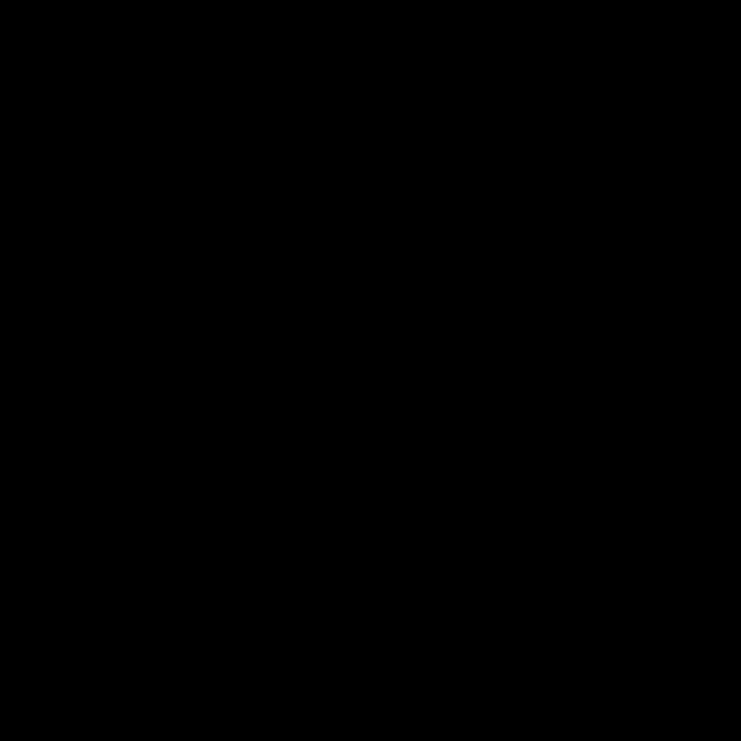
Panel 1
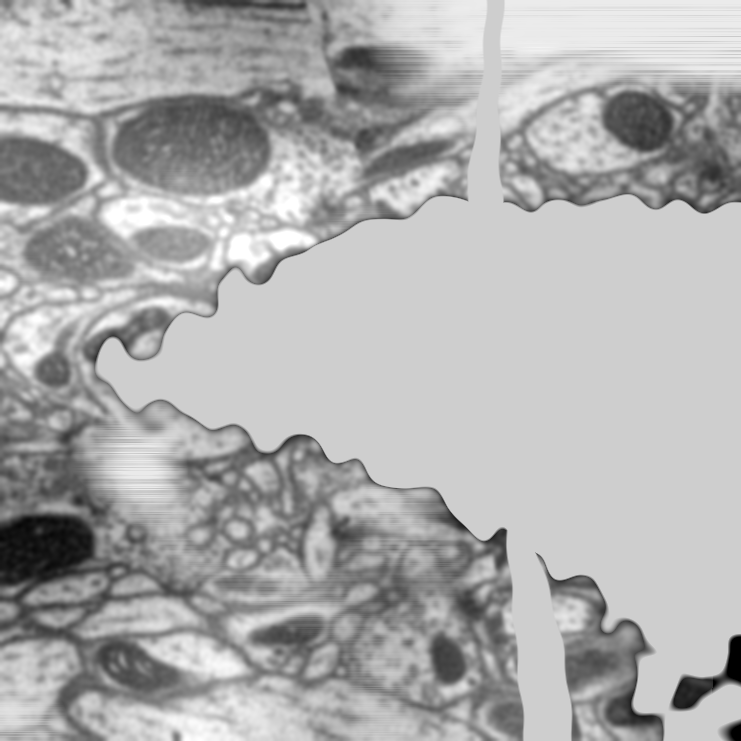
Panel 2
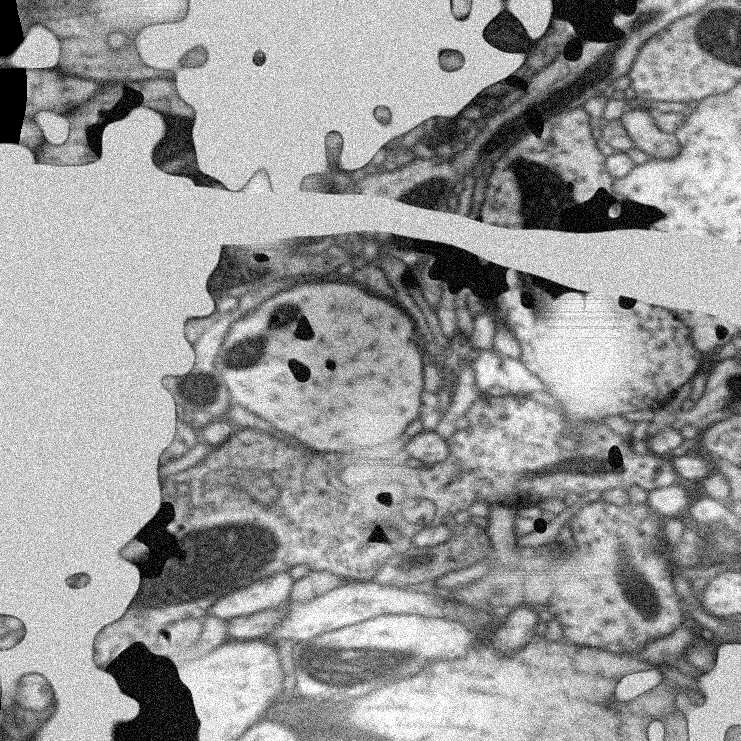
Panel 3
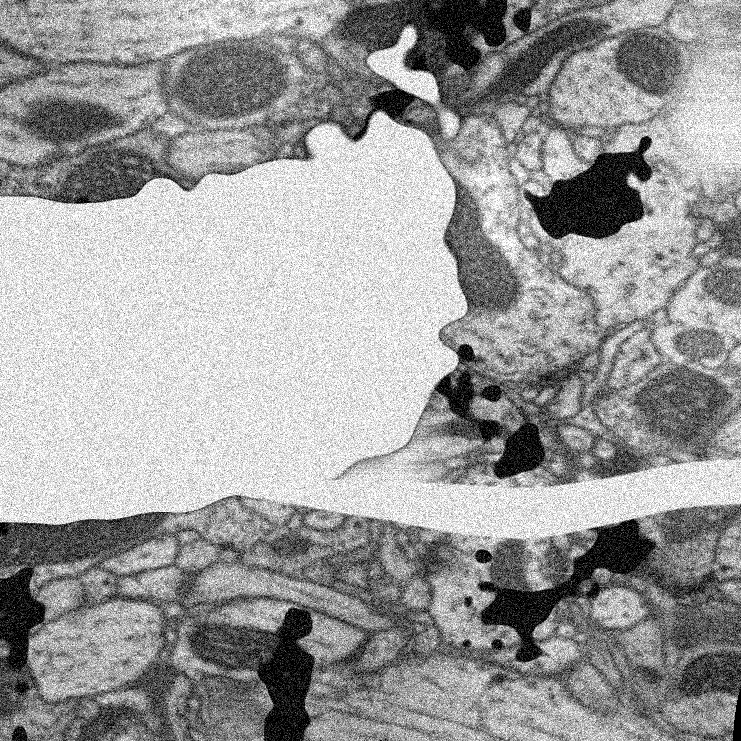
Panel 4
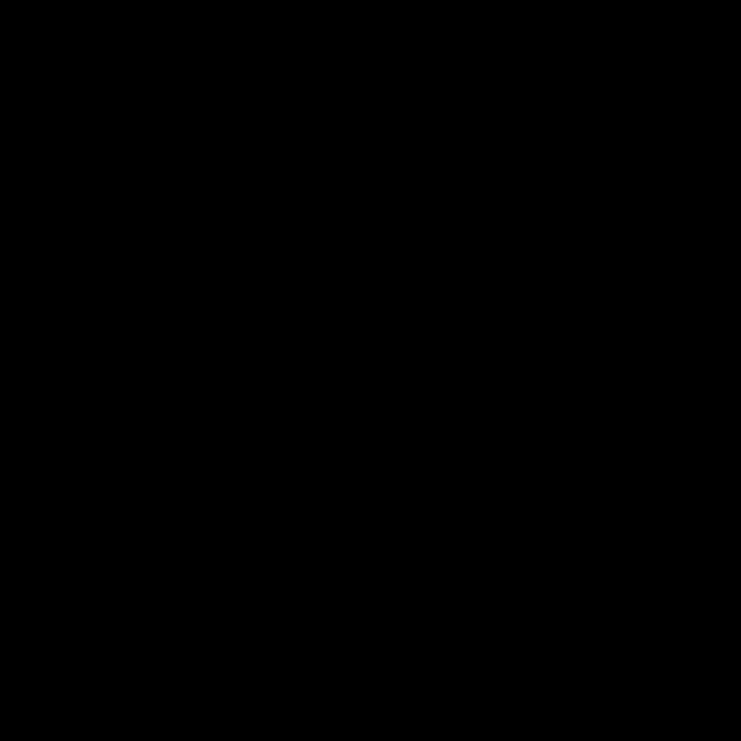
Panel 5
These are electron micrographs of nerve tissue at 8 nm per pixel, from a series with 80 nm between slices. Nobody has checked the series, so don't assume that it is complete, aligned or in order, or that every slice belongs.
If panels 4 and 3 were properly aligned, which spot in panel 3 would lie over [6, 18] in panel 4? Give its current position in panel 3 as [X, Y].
[81, 41]

